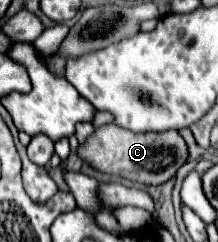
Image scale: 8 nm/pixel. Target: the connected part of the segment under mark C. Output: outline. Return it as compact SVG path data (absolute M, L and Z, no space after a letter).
M104 124L94 130L84 146L78 148L78 156L106 174L116 174L140 184L164 184L176 176L180 166L186 164L188 146L176 130L132 132L118 124Z

